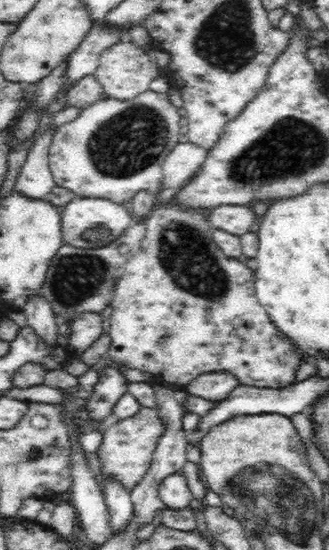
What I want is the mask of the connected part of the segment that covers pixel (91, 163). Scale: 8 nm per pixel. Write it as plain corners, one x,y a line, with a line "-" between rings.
152,90
145,91
140,95
134,97
134,99
129,99
128,101
120,101
114,98
105,97
88,107
85,107
81,115
70,121
64,123
58,131
55,133
53,141
51,142
49,148
49,168
54,177
54,182
56,186
68,189
70,192
73,192
78,198
102,198
105,200
113,201
117,204
130,203
132,197
136,195
137,192
144,191
148,194
156,194
162,186
163,181
163,167
164,159
168,156
168,153
174,149
174,147
179,143
180,139
180,130
183,128
183,120
178,116
177,108
171,103
168,99
166,93
157,93

